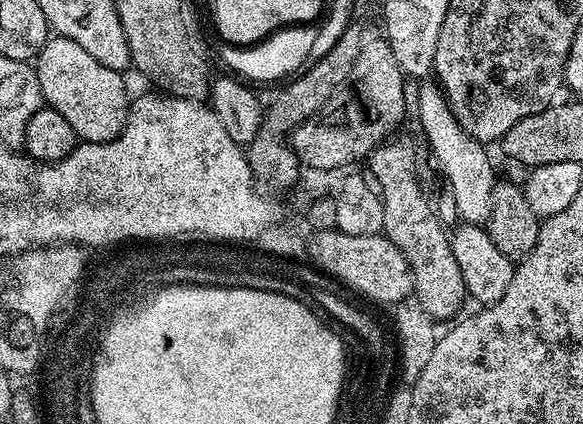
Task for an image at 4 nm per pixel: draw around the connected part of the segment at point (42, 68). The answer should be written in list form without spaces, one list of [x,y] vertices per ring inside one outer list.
[[[50,37],[35,59],[35,69],[41,97],[48,109],[59,112],[75,128],[81,142],[110,142],[123,132],[131,101],[131,94],[125,91],[125,82],[121,79],[124,77],[116,70],[103,68],[75,40]]]

